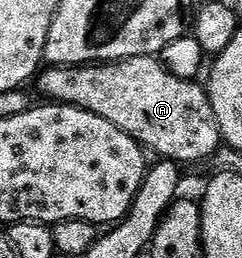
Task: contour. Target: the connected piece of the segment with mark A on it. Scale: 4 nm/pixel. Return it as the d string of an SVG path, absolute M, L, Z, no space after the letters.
M152 55L120 59L118 63L100 65L78 65L76 67L50 66L36 76L35 84L46 95L46 100L67 103L71 107L82 107L123 129L142 148L151 150L162 160L174 160L178 164L197 163L217 151L217 143L222 142L217 129L217 118L211 109L208 90L192 79L180 79L166 69L160 58Z

